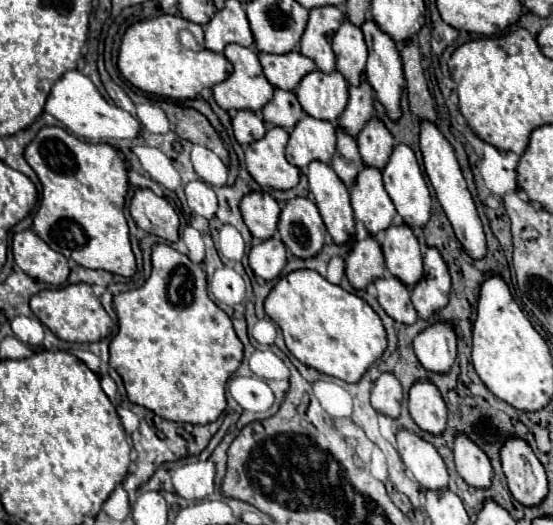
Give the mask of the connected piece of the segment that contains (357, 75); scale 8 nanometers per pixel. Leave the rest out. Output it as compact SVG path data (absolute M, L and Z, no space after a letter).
M344 19L344 23L334 35L332 49L336 55L336 71L346 79L348 85L358 87L362 83L364 67L368 59L368 51L360 27L352 27L352 23Z

